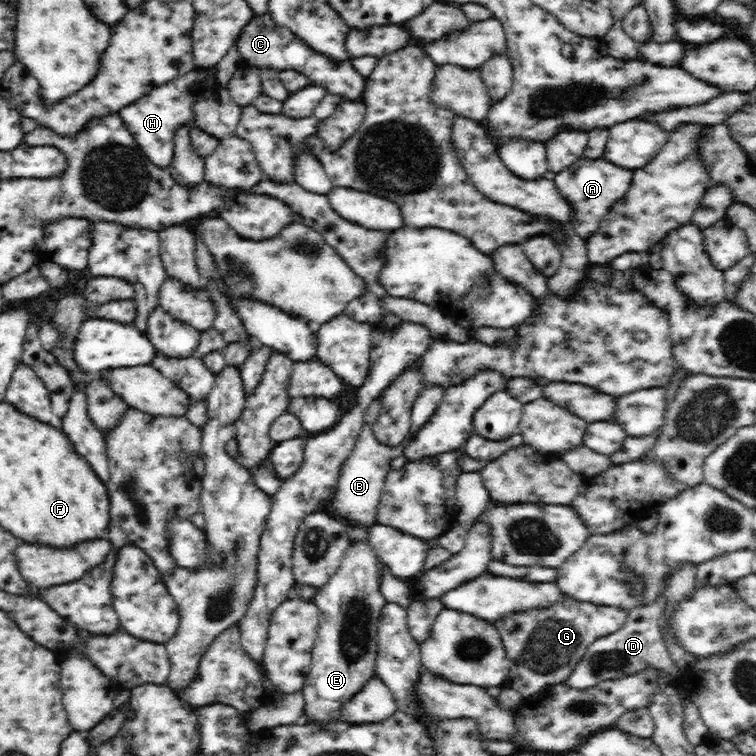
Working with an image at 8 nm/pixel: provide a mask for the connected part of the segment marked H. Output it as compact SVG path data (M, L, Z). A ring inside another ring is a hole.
M194 68L184 76L176 77L167 84L154 88L148 95L119 110L119 115L126 124L135 141L143 149L144 154L160 168L167 168L175 155L175 132L180 128L192 128L194 124L194 104L206 94L201 88L208 78L208 69Z

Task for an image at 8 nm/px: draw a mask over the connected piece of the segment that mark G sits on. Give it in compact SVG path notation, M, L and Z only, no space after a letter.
M566 596L562 608L556 604L556 608L518 611L492 622L499 629L507 657L511 660L504 686L517 690L526 699L545 687L564 683L594 640L620 630L626 622L627 611L621 608L595 604L582 608L578 602Z

